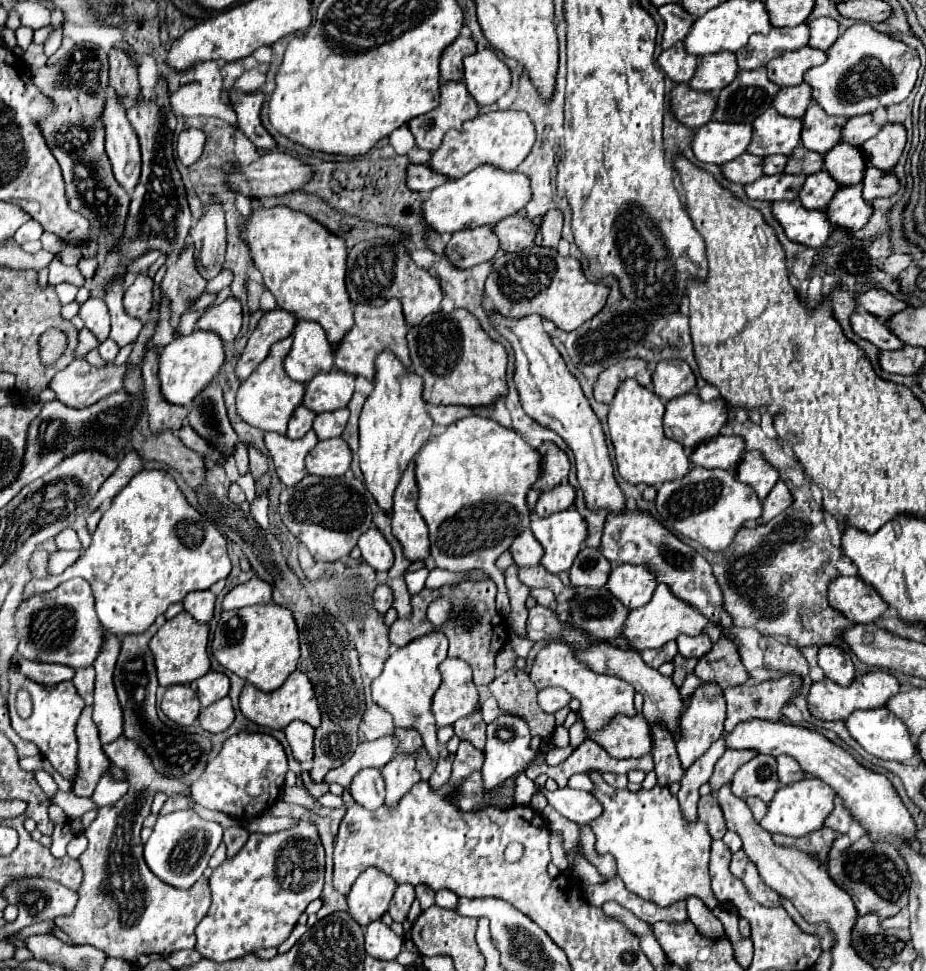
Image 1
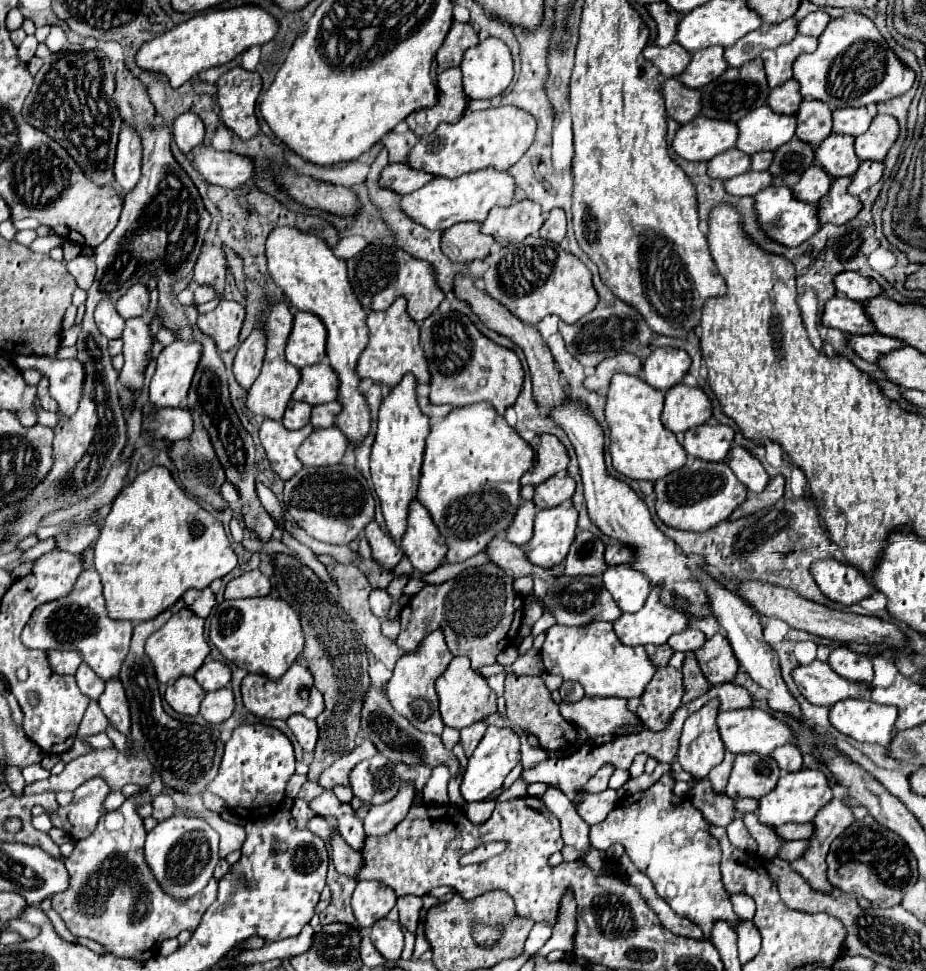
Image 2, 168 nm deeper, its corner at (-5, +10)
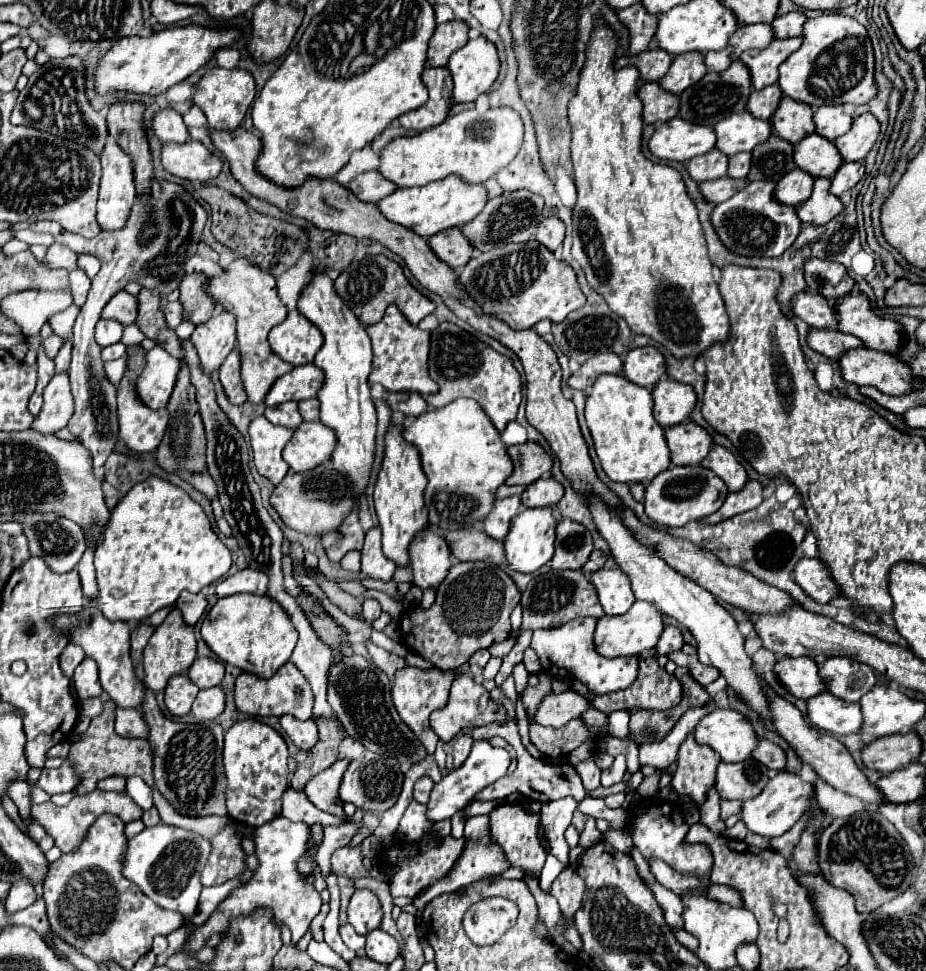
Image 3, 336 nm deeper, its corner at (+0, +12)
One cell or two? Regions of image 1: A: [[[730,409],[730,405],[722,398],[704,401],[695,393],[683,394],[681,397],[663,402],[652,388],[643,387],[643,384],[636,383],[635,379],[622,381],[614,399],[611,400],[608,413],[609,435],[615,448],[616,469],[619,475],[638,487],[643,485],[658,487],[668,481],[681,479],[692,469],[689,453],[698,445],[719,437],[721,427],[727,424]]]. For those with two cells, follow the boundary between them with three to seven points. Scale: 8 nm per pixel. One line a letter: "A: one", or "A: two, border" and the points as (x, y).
A: two, border (666, 402), (662, 416), (663, 432), (668, 437), (677, 441), (688, 453)

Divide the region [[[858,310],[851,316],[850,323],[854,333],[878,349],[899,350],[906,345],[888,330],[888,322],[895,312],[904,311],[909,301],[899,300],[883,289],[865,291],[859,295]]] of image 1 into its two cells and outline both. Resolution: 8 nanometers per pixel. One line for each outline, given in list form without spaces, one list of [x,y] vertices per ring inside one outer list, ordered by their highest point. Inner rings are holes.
[[[883,289],[865,291],[859,295],[858,308],[875,315],[883,322],[889,322],[895,312],[904,311],[910,305],[909,301],[899,300]]]
[[[856,310],[850,318],[850,323],[853,332],[858,337],[870,341],[882,351],[899,350],[906,345],[900,342],[900,339],[896,338],[891,330],[888,330],[888,322],[881,321],[881,319],[865,310]]]

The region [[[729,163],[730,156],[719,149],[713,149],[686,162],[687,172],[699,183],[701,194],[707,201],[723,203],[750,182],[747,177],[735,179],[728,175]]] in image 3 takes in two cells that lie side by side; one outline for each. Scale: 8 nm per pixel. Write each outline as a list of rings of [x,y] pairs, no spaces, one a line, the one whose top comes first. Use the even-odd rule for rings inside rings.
[[[713,149],[700,157],[694,157],[686,162],[687,172],[696,182],[703,184],[712,179],[720,179],[727,175],[730,156],[719,149]]]
[[[727,174],[720,177],[720,179],[712,179],[712,181],[699,184],[699,188],[707,201],[719,204],[727,201],[727,199],[737,194],[739,190],[747,187],[748,182],[750,180],[747,177],[735,179]]]

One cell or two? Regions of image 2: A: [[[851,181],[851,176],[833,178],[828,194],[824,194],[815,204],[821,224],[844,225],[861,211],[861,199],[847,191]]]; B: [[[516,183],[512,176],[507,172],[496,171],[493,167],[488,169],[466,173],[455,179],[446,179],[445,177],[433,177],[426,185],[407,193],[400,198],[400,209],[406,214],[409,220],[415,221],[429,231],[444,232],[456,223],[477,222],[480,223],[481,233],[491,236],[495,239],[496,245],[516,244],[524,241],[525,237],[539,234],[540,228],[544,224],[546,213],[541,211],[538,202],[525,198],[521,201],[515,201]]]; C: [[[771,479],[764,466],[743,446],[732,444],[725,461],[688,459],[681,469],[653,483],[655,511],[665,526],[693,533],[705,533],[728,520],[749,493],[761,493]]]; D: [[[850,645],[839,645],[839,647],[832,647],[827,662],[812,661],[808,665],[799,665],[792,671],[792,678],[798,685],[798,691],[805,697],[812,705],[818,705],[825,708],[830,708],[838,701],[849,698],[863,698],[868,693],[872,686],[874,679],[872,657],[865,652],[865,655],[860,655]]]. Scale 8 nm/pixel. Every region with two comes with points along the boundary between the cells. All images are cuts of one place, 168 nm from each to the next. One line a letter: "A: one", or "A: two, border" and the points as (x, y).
A: one
B: two, border (513, 199), (506, 206), (493, 207), (481, 224)
C: two, border (725, 461), (733, 474), (749, 492)
D: two, border (827, 662), (843, 678), (860, 682), (870, 688)

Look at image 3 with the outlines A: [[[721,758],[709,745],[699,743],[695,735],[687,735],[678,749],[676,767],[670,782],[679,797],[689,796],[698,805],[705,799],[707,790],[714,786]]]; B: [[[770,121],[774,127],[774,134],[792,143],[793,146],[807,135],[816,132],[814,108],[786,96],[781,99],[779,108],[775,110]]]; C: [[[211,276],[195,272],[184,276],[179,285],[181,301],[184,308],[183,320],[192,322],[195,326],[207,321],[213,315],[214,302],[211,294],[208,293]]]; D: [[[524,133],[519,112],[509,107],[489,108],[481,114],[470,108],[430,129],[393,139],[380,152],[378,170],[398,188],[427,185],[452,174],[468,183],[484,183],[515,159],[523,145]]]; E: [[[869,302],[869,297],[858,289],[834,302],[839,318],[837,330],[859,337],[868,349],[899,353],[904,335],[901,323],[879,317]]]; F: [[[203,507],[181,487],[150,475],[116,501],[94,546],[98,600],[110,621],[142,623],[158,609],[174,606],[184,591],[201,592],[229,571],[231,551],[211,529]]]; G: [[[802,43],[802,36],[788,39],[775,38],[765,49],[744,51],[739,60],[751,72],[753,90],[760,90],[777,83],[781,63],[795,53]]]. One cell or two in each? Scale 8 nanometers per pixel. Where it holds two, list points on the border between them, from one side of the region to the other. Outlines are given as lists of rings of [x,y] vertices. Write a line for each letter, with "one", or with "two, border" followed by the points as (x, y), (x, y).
A: one
B: one
C: one
D: one
E: one
F: one
G: one

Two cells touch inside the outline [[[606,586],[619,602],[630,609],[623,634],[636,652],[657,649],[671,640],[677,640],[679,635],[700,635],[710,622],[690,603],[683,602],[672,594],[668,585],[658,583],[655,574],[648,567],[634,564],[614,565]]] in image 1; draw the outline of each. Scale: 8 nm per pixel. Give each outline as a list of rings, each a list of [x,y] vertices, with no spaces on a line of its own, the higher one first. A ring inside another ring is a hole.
[[[634,564],[612,566],[607,588],[630,610],[638,609],[652,599],[658,582],[648,567]]]
[[[658,583],[652,599],[647,604],[638,607],[638,609],[630,610],[628,619],[623,628],[623,634],[631,644],[631,648],[636,652],[643,652],[646,649],[657,649],[671,640],[677,640],[679,635],[700,635],[704,633],[710,621],[705,615],[702,615],[690,603],[672,594],[668,585]]]

